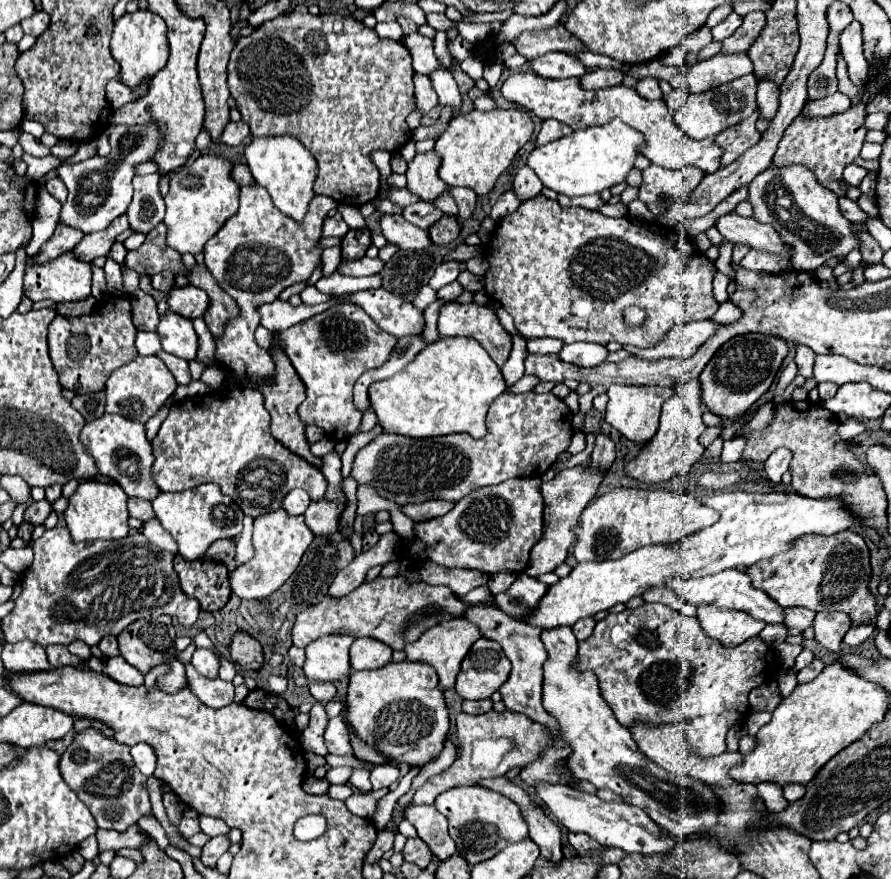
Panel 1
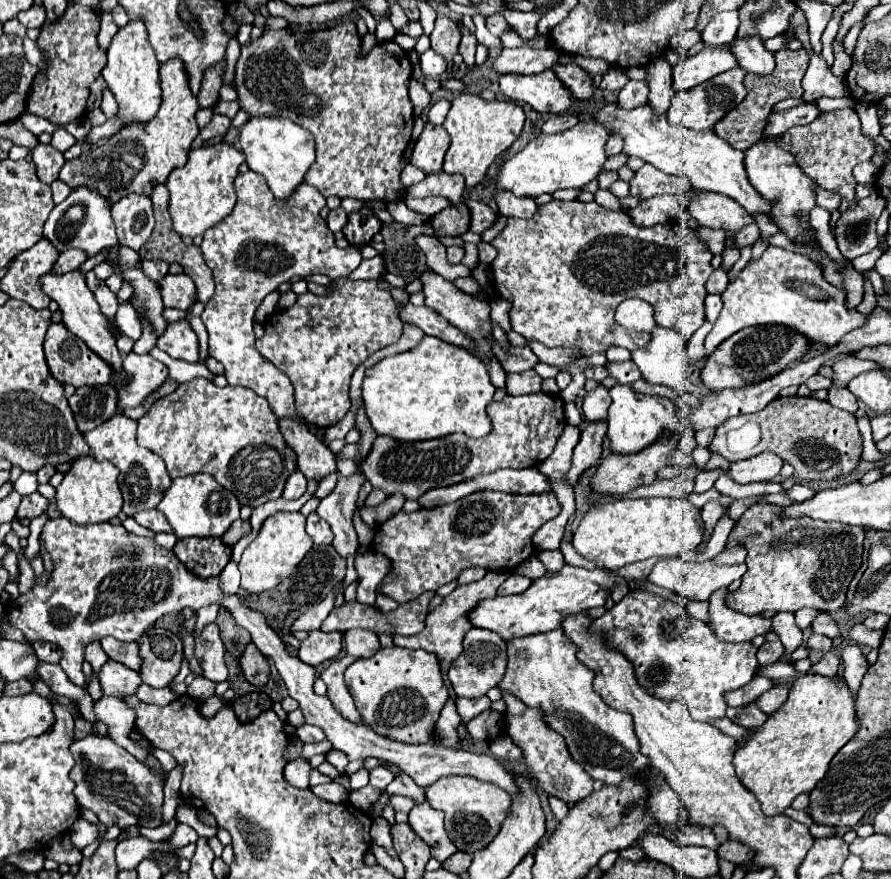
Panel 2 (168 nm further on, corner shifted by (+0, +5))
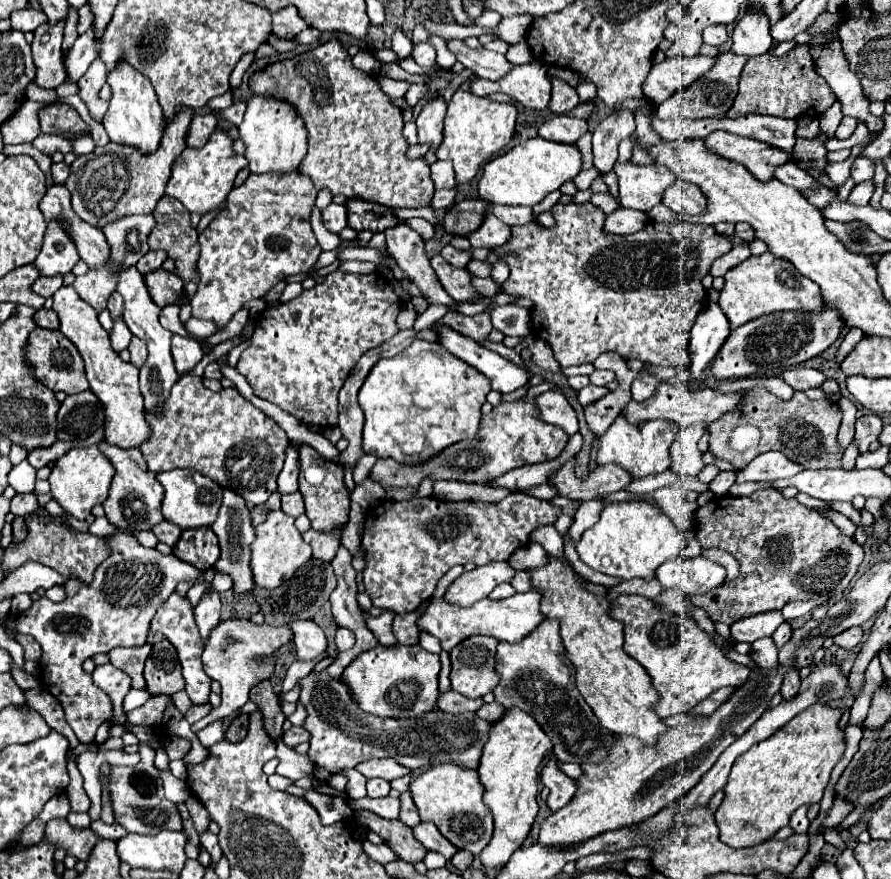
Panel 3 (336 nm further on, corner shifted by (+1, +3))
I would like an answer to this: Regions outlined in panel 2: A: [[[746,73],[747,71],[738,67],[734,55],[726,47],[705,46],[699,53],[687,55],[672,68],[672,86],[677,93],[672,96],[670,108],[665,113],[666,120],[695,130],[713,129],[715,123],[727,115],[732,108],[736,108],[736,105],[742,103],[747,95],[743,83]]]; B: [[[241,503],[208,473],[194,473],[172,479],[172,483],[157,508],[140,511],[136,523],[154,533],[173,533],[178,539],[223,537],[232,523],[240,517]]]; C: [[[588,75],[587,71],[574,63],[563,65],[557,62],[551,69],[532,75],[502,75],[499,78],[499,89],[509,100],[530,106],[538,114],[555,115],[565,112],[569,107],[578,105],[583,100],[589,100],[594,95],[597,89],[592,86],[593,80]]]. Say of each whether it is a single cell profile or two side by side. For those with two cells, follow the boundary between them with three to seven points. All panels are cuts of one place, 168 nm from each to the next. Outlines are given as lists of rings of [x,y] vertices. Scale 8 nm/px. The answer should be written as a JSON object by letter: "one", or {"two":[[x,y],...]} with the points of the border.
{"A":{"two":[[737,67],[733,66],[723,70],[692,88],[677,92]]},"B":{"two":[[157,507],[172,527],[173,532]]},"C":{"two":[[550,70],[569,91],[571,96],[579,101]]}}

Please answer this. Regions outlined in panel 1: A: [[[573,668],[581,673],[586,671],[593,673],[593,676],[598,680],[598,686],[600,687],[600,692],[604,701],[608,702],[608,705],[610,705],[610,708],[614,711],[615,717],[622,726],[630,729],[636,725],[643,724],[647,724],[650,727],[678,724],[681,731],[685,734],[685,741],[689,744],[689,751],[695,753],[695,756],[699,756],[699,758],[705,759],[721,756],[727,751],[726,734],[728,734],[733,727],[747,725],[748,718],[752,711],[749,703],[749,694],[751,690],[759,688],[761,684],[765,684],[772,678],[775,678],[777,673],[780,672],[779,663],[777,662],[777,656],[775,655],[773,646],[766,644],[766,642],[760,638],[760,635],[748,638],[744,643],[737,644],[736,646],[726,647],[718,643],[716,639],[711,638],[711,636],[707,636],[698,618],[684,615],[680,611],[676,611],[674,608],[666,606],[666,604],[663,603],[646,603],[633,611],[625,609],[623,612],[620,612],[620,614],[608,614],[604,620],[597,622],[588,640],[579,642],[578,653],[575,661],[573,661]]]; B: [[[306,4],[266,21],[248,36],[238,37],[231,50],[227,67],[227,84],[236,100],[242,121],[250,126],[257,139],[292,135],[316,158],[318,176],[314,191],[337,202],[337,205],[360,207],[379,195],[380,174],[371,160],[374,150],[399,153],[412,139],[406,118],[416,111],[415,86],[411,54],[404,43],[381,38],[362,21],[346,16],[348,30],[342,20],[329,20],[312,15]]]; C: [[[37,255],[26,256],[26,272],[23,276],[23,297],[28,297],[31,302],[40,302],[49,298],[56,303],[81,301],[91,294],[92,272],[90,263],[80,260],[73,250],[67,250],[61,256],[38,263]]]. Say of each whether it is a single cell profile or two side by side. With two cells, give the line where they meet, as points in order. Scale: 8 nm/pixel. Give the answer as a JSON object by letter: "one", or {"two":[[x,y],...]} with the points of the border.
{"A":"one","B":"one","C":"one"}

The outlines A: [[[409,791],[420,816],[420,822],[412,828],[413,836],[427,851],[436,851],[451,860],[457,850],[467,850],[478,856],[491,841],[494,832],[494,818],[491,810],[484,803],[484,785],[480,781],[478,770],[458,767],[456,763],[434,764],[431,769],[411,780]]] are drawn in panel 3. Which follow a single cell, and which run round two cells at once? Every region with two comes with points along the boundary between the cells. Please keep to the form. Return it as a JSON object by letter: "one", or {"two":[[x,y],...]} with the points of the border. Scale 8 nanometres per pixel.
{"A":{"two":[[420,822],[422,820],[429,820],[458,849]]}}

